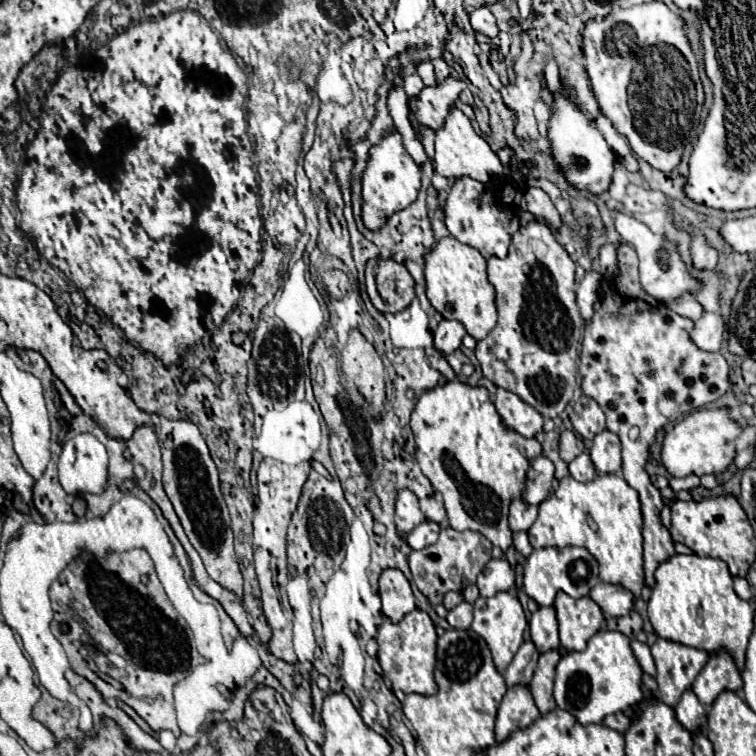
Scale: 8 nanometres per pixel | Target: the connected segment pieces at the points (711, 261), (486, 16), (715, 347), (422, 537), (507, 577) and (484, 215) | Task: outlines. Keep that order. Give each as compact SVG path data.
M696 236L690 244L692 266L698 270L714 270L718 262L718 252L706 244L704 236Z
M480 6L480 8L474 8L472 12L468 12L468 18L470 18L470 24L476 32L480 34L486 34L486 36L496 36L498 34L498 26L496 26L496 20L492 16L492 12L486 8L486 6Z
M704 312L700 320L694 322L694 328L690 332L690 340L706 352L718 352L722 344L724 334L724 320L718 314Z
M426 520L426 522L422 522L420 526L416 526L416 528L408 534L406 542L408 542L410 548L420 550L420 548L426 548L426 546L434 544L434 542L438 540L438 532L440 532L440 526L438 526L436 522L428 522L428 520Z
M490 560L488 568L484 568L484 572L478 576L476 582L480 596L490 598L498 592L508 592L514 588L514 572L512 566L506 560Z
M468 176L458 178L454 182L454 186L450 188L446 206L444 206L444 214L446 214L446 228L450 230L450 234L458 242L476 248L484 258L488 258L492 254L506 256L508 240L520 226L518 214L514 214L510 208L504 208L496 200L496 196L492 194L492 188L488 184L480 184Z

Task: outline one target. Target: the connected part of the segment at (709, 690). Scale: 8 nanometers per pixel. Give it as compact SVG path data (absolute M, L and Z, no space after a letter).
M718 652L716 656L712 656L702 672L696 676L692 686L694 694L704 706L712 706L724 690L738 692L740 688L742 678L736 664L732 664L732 656L728 656L728 652Z

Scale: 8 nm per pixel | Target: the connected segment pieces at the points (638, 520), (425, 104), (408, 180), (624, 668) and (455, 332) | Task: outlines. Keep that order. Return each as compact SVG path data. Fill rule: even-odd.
M606 474L596 476L590 482L576 482L572 476L560 480L554 494L550 494L538 510L538 518L528 530L528 538L532 548L548 548L548 546L580 546L586 548L600 564L600 580L608 584L624 586L640 598L644 588L642 574L642 508L640 496L622 476ZM588 518L594 520L596 530L590 528Z
M448 76L442 82L436 82L434 86L424 86L418 96L408 100L408 118L418 140L422 140L420 128L430 128L434 132L444 128L444 122L448 114L456 108L456 100L460 98L460 92L464 88L464 80Z
M390 128L378 144L368 152L366 170L362 174L362 222L368 230L380 230L388 218L408 208L420 192L420 168L406 152L402 136L396 128Z
M598 630L584 652L566 652L554 678L554 700L560 710L570 712L580 724L602 722L604 716L616 714L642 700L642 668L634 658L630 640L620 632Z
M442 320L434 332L434 348L448 356L462 346L464 334L464 326L456 324L456 320Z

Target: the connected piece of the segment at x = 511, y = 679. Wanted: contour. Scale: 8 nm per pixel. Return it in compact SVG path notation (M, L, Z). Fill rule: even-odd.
M524 642L520 646L520 650L516 652L514 660L510 662L510 666L504 670L504 680L506 680L506 686L512 688L512 686L528 686L530 680L532 680L532 674L536 670L536 664L538 664L538 652L536 652L536 646L532 642Z

